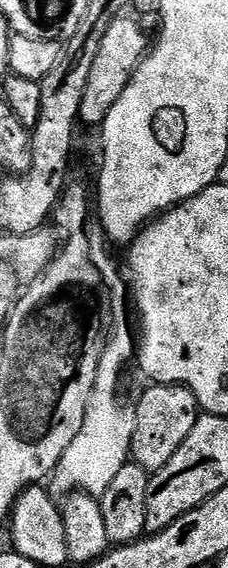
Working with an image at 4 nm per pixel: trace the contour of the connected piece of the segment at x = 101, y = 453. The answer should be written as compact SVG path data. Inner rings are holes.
M118 324L109 329L106 349L102 351L102 361L98 367L96 386L92 390L92 398L88 402L88 410L84 414L84 426L80 426L80 434L72 438L72 446L64 450L64 458L54 467L52 483L55 493L69 494L75 490L87 492L90 496L101 498L104 490L120 474L120 466L130 459L132 434L134 433L134 408L122 404L118 397L118 383L122 380L122 371L126 368L126 356L133 357L136 352L136 340L124 325Z

